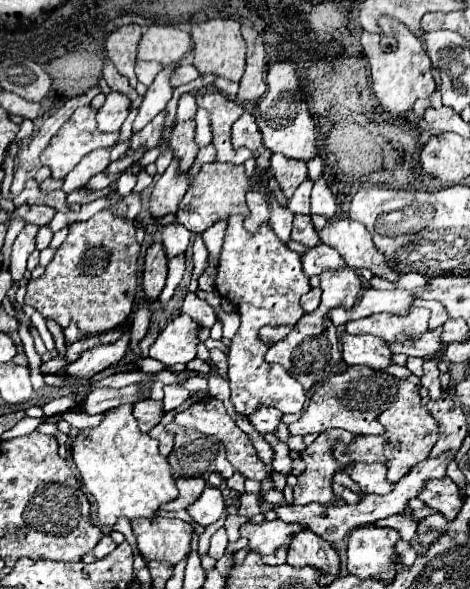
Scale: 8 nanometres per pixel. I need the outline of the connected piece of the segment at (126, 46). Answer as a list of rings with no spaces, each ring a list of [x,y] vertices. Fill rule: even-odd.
[[[138,24],[116,28],[108,38],[104,46],[104,56],[116,66],[116,70],[128,78],[130,86],[136,88],[136,46],[142,36],[142,28]]]

